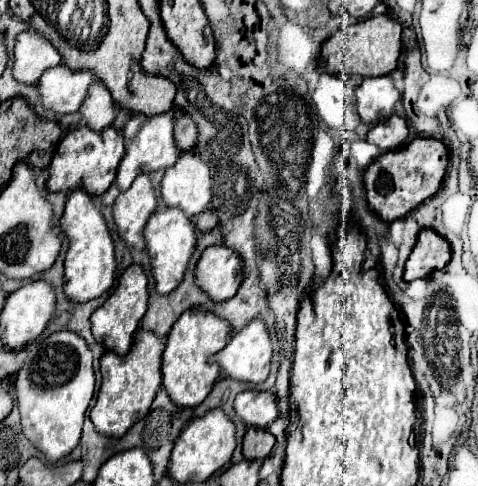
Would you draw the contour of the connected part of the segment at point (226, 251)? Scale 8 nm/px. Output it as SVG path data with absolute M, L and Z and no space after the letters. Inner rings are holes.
M208 246L194 270L196 286L210 296L210 300L224 302L232 298L242 282L242 260L226 246Z

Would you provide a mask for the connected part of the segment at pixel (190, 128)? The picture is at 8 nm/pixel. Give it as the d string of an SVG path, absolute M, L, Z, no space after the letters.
M180 116L176 118L176 128L174 128L174 140L176 140L176 146L184 152L192 150L194 144L196 144L196 138L198 138L198 128L194 124L194 120L190 116Z

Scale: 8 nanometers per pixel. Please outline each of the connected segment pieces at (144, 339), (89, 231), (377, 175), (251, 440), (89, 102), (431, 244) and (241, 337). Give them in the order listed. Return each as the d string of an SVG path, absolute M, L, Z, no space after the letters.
M136 330L132 338L130 352L126 356L118 356L114 352L106 352L100 360L102 372L102 386L96 400L96 406L90 412L90 418L96 430L108 438L120 438L132 428L138 420L142 420L162 386L162 352L164 340L158 338L154 332Z
M74 190L66 200L66 208L60 218L60 228L68 238L68 250L64 260L66 298L76 304L82 304L102 296L114 284L116 260L114 260L114 244L112 244L106 220L100 214L98 198L88 196L84 190Z
M416 138L392 152L382 152L364 174L364 190L368 208L384 222L394 222L434 196L440 188L448 166L448 148L444 142L434 138Z
M248 428L246 436L244 436L244 444L242 444L242 452L244 458L248 460L264 460L272 446L276 444L276 438L264 430L264 428Z
M96 80L88 88L88 96L84 98L84 104L80 106L82 122L88 128L100 132L112 124L112 120L116 118L116 112L118 112L118 108L112 102L110 90L100 80Z
M422 230L418 242L404 264L404 280L428 278L450 262L450 246L434 230Z
M254 318L236 332L224 350L216 354L216 362L224 376L242 382L264 382L270 374L272 342L262 318Z

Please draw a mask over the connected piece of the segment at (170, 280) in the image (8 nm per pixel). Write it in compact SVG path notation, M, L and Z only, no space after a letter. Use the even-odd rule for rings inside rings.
M166 208L166 210L162 210L162 212L158 210L150 216L148 224L144 226L144 240L146 240L146 252L150 256L156 292L168 294L184 278L188 260L190 260L194 246L196 246L196 230L194 230L190 218L184 216L184 212L180 212L178 208Z

